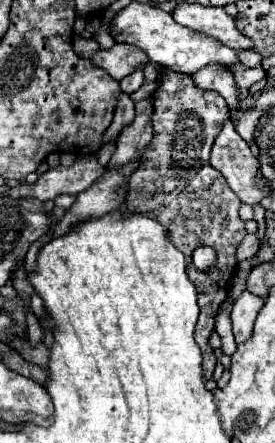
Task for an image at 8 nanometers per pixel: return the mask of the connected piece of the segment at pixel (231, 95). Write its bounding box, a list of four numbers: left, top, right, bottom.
[192,66,240,122]

